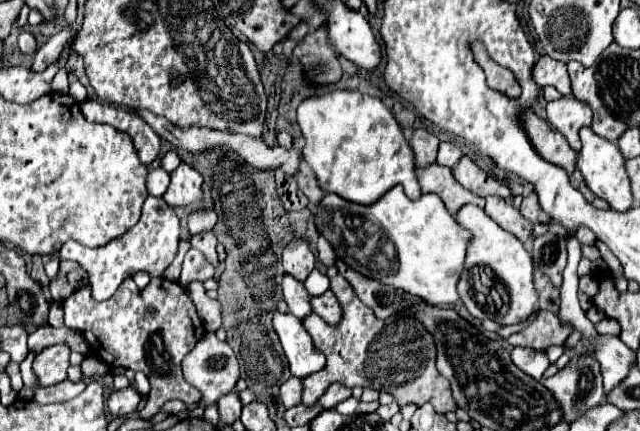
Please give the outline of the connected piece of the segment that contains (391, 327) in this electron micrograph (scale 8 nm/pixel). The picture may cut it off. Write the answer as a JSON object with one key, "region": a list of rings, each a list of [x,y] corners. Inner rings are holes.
{"region":[[[340,274],[332,278],[332,292],[340,300],[344,310],[344,318],[338,326],[326,324],[318,314],[310,314],[308,318],[302,320],[304,328],[312,336],[314,346],[322,350],[326,356],[326,368],[302,380],[304,384],[302,404],[312,406],[330,384],[338,382],[348,388],[370,386],[378,392],[386,388],[386,392],[396,398],[400,408],[406,404],[422,406],[424,402],[430,402],[438,414],[456,410],[450,384],[436,370],[434,338],[430,336],[430,332],[426,332],[426,328],[420,322],[412,318],[410,322],[406,320],[406,334],[404,334],[404,328],[396,326],[394,318],[386,320],[376,318],[374,310],[358,300],[352,286]]]}

